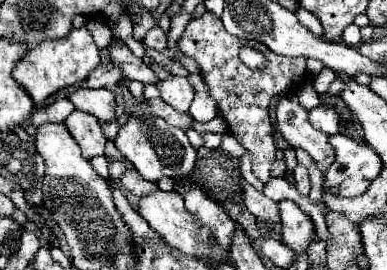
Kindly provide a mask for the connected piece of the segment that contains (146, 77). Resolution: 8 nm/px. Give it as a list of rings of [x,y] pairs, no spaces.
[[[121,40],[111,42],[107,50],[109,50],[109,60],[121,70],[123,78],[127,78],[127,80],[139,80],[143,84],[155,84],[157,82],[157,76],[153,74],[153,70],[141,58],[137,58],[127,48],[127,44],[123,44]]]

